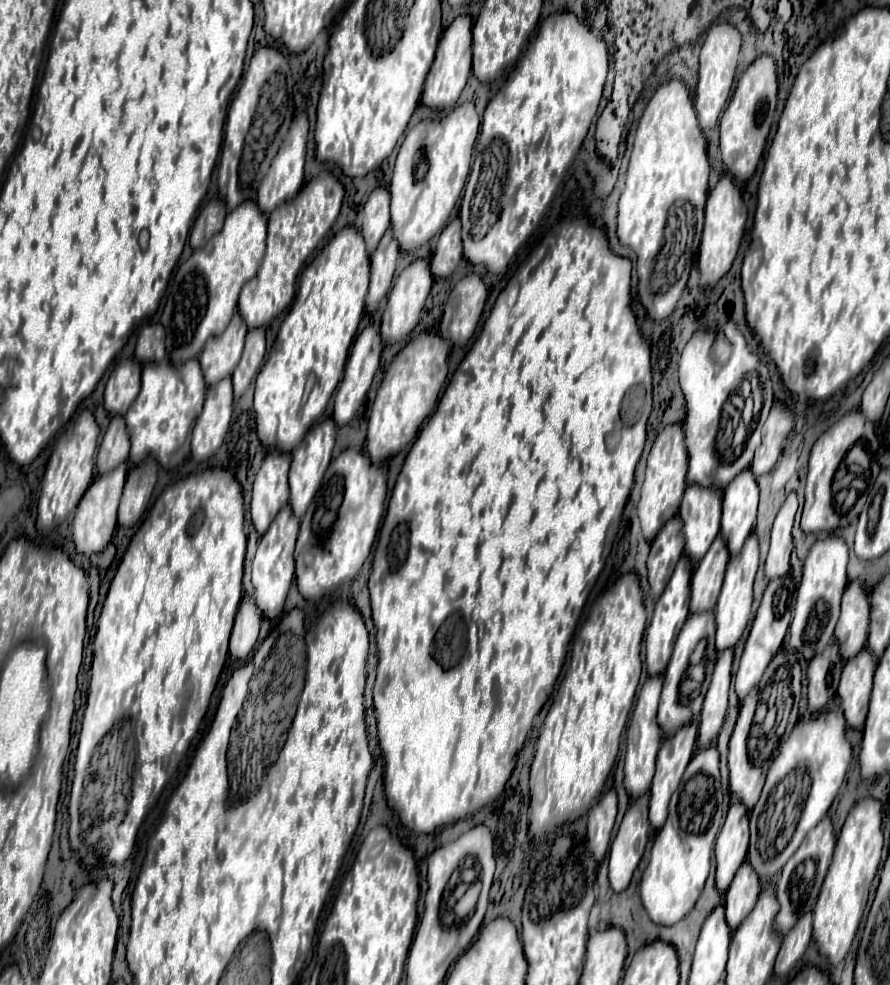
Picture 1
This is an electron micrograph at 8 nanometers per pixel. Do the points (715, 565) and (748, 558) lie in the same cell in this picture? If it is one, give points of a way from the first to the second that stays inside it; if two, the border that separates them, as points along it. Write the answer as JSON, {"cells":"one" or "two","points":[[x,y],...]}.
{"cells":"two","points":[[713,611],[716,602],[718,601],[718,596],[723,584],[726,566],[728,565],[731,556]]}

